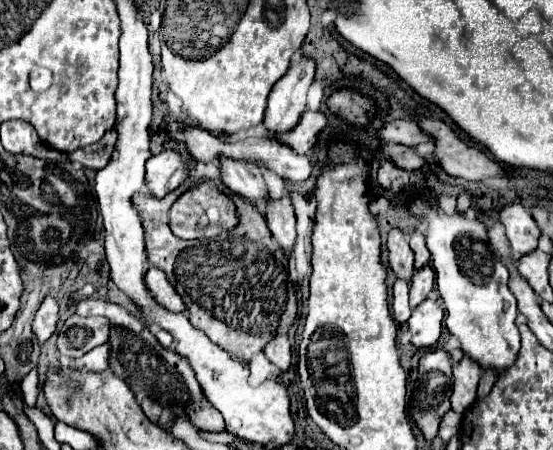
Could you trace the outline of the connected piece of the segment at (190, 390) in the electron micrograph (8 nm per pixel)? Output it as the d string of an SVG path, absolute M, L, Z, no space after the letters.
M80 299L76 303L76 313L78 315L102 315L110 321L110 355L108 355L108 371L112 371L118 377L124 377L134 391L142 391L146 397L154 399L162 407L170 407L174 417L186 415L186 419L192 423L194 429L198 431L226 431L224 419L218 413L216 407L210 405L206 399L200 383L196 381L194 369L190 367L190 361L172 349L164 349L160 341L150 333L150 329L140 323L136 317L132 317L124 307L114 305L106 299Z

